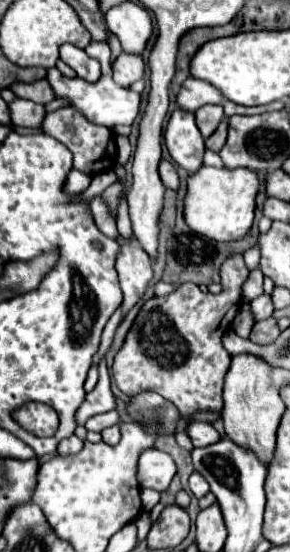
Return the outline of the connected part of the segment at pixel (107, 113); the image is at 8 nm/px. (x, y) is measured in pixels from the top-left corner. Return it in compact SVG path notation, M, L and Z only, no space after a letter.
M90 42L86 46L86 52L96 58L102 64L102 76L98 82L83 82L79 77L67 78L62 76L56 67L47 70L46 80L50 82L54 96L58 100L68 100L70 106L74 106L80 114L84 114L84 118L88 118L94 124L102 124L102 126L118 126L118 124L132 124L134 118L138 116L138 108L140 108L140 94L130 90L130 88L122 88L112 80L112 66L110 66L110 46L106 42Z

